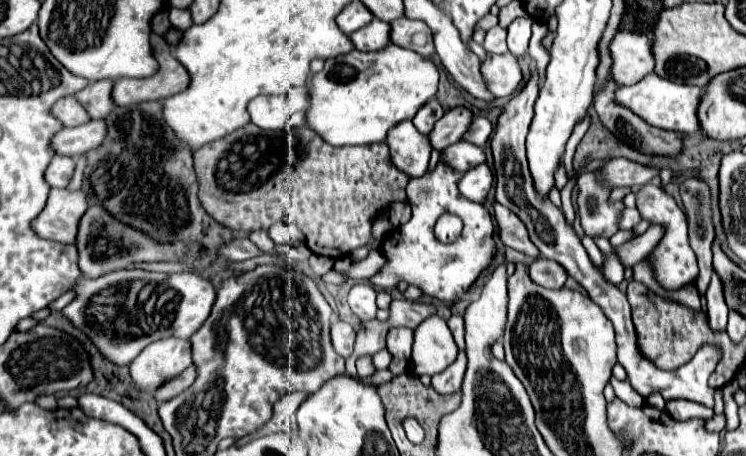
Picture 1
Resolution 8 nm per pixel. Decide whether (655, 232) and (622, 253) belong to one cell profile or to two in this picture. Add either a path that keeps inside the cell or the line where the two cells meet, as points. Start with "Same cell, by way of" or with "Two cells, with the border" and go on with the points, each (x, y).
Same cell, by way of (638, 248)

